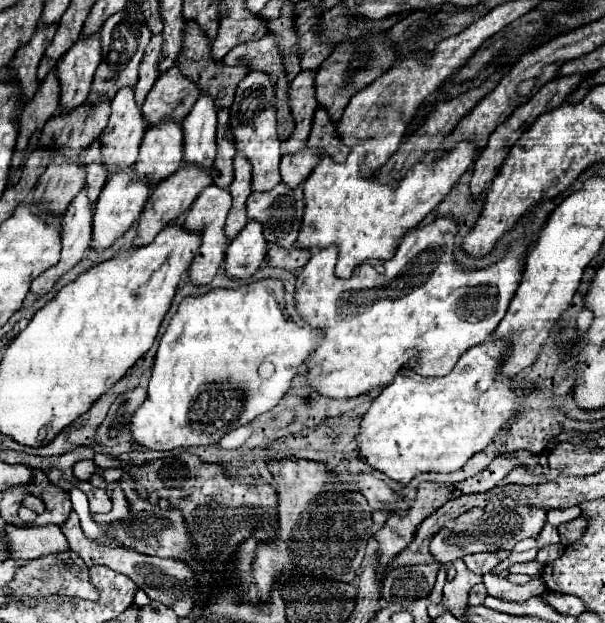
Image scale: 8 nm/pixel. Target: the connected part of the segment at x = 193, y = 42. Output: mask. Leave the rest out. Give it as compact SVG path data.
M187 23L187 27L183 29L183 47L179 51L177 63L179 63L179 71L183 75L187 75L187 79L195 79L195 83L199 83L201 95L211 95L211 99L215 99L215 107L223 109L223 107L231 107L233 103L233 95L235 89L239 85L239 81L247 75L247 67L225 67L223 63L215 63L211 59L211 45L207 35L203 35L203 31L199 29L199 25L195 23Z

